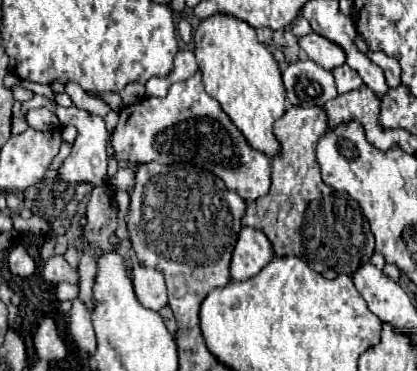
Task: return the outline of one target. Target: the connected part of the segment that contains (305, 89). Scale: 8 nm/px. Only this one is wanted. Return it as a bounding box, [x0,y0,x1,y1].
[282,59,338,107]

